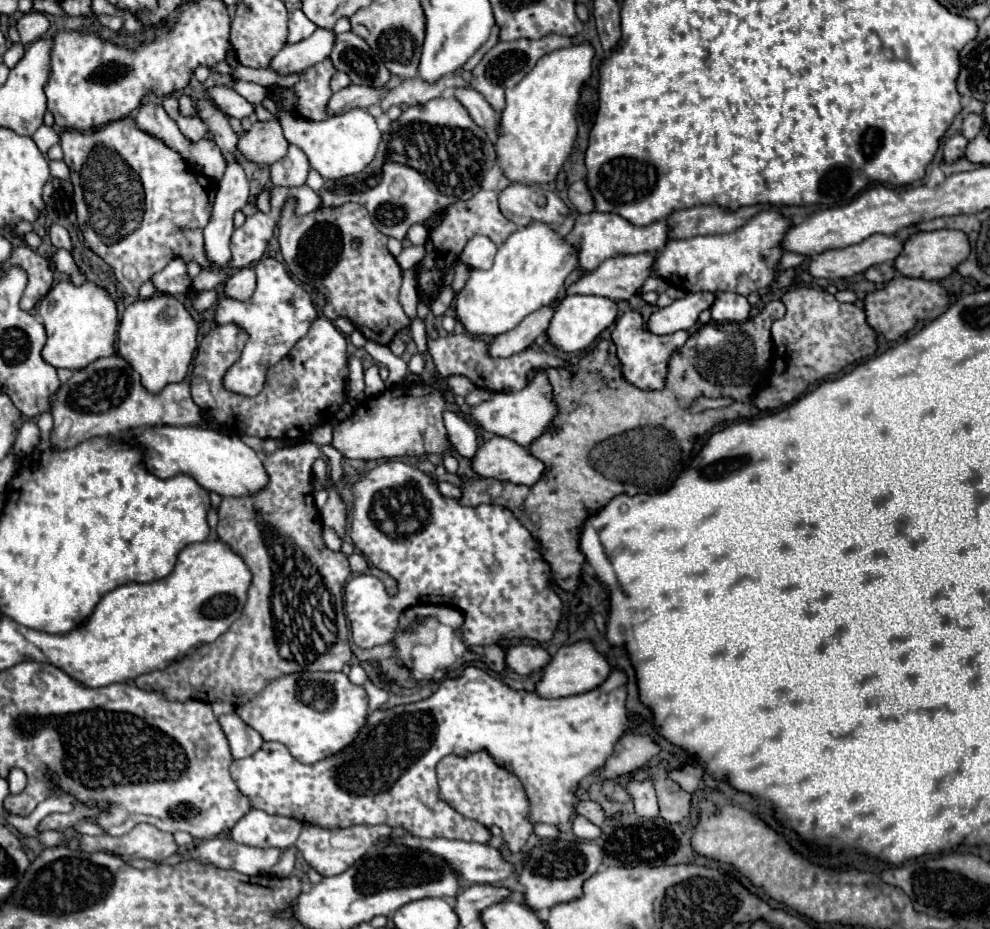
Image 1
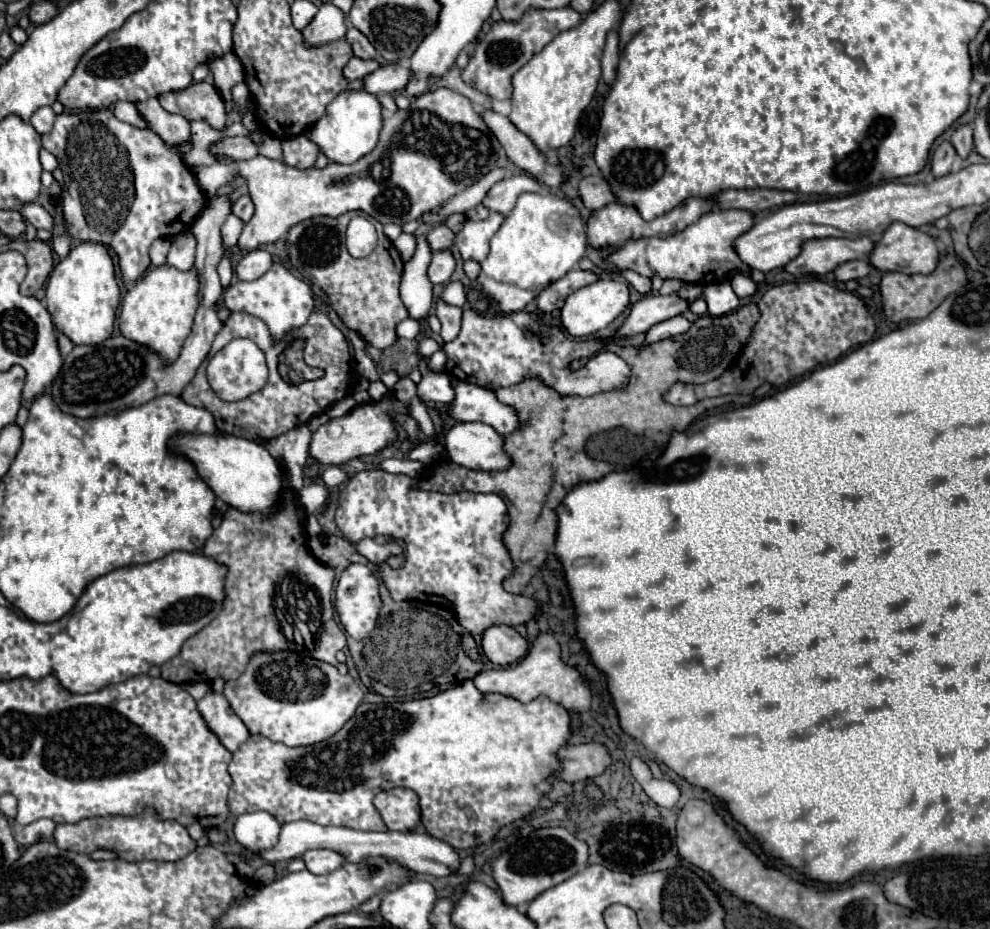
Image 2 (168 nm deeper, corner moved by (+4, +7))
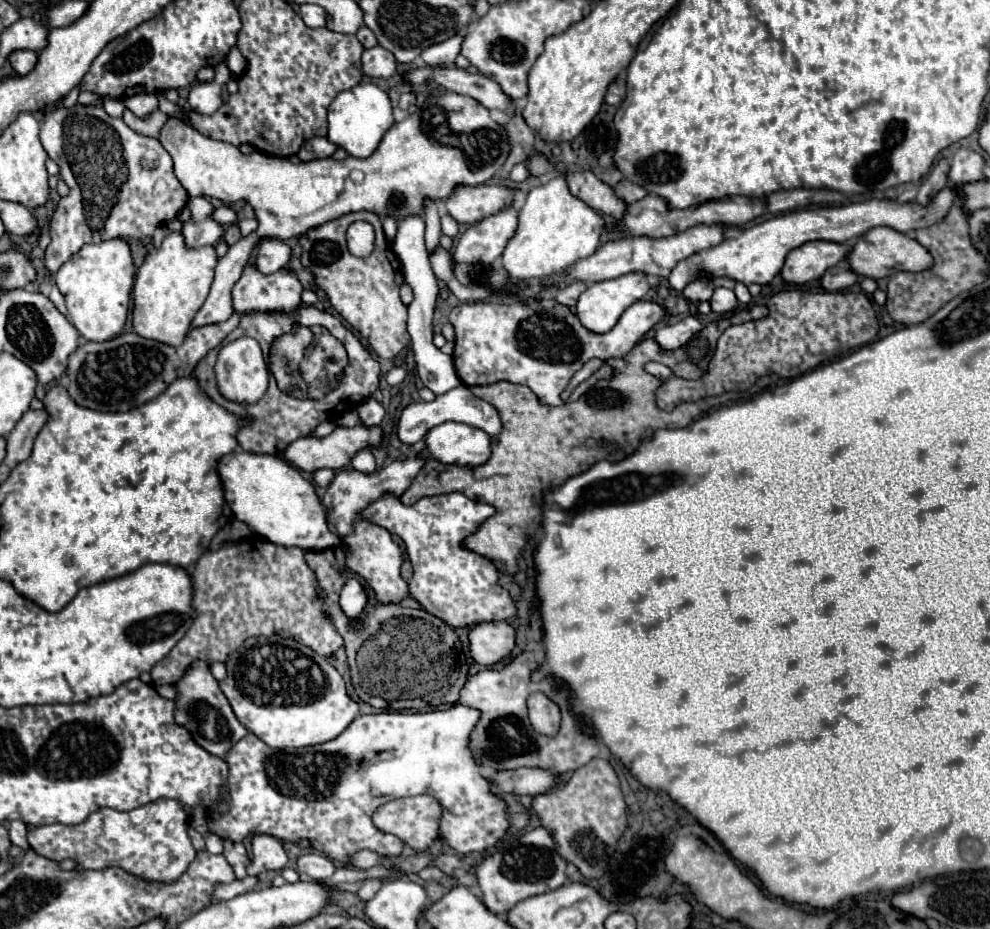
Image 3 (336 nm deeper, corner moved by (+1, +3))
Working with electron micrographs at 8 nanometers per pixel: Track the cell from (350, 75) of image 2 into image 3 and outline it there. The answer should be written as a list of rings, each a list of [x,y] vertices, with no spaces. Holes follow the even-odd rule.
[[[375,45],[363,53],[363,73],[369,77],[393,77],[397,73],[397,61],[391,51]]]

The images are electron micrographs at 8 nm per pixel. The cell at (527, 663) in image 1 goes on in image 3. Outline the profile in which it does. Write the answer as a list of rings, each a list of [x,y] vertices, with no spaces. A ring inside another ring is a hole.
[[[505,621],[477,623],[469,631],[469,653],[475,663],[489,667],[501,661],[515,647],[515,631]]]

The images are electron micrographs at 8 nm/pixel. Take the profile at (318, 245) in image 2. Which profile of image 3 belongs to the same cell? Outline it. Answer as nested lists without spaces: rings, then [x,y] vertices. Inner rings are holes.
[[[371,211],[347,213],[315,229],[309,229],[305,235],[299,237],[299,241],[303,245],[301,263],[311,269],[311,273],[315,275],[315,283],[327,293],[335,311],[355,331],[359,331],[363,339],[369,341],[369,347],[381,359],[391,359],[399,355],[411,341],[407,333],[407,307],[399,299],[399,287],[403,285],[403,271],[399,259],[389,247],[379,217]],[[353,221],[367,221],[375,229],[375,249],[367,259],[353,257],[347,249],[345,233]]]

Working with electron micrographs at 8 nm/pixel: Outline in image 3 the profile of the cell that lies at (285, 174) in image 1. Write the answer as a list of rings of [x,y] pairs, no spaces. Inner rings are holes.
[[[313,137],[303,143],[297,155],[301,161],[313,161],[313,159],[327,159],[335,151],[337,151],[337,145],[333,145],[327,137]]]

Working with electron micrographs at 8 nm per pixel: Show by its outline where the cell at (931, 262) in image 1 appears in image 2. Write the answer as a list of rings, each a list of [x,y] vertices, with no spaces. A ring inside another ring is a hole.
[[[892,223],[886,231],[884,237],[876,243],[876,249],[870,253],[870,263],[880,269],[880,271],[900,271],[906,275],[928,275],[936,269],[940,261],[940,251],[936,247],[936,241],[932,235],[926,231],[920,231],[916,227],[904,225],[904,223]]]

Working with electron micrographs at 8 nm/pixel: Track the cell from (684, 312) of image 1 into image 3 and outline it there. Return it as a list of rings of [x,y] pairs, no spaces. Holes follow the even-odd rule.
[[[529,297],[527,301],[513,303],[463,303],[457,305],[449,313],[449,323],[455,329],[455,369],[465,385],[491,385],[495,381],[511,381],[519,385],[527,385],[539,399],[541,405],[561,405],[561,393],[567,387],[569,379],[575,371],[579,371],[589,359],[611,359],[625,357],[641,337],[655,327],[655,323],[665,315],[665,309],[659,303],[637,301],[639,305],[631,305],[623,311],[617,325],[607,333],[591,333],[579,321],[579,317],[567,307],[557,303],[553,297]]]

